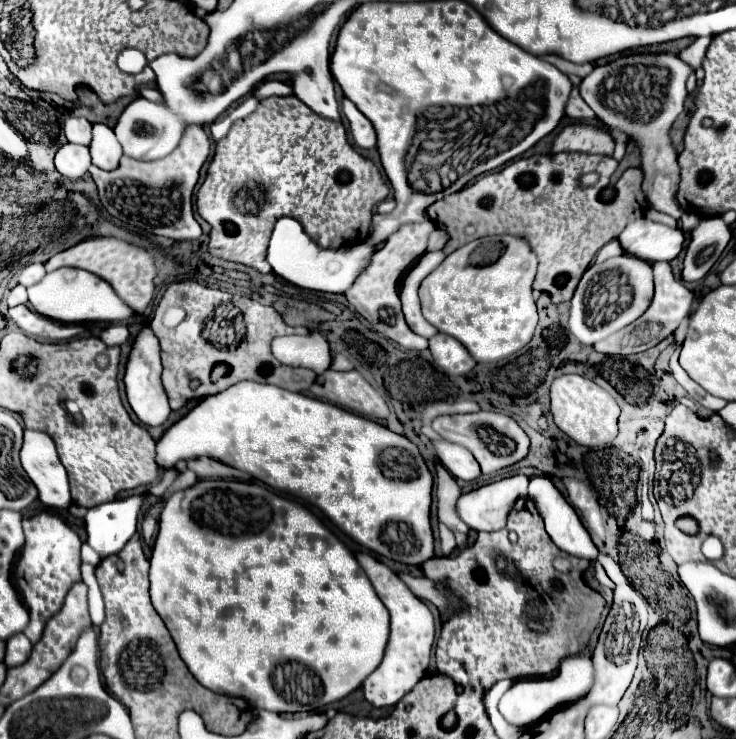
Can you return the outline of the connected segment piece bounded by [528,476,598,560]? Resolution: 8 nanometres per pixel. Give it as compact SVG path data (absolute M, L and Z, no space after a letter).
M534 476L530 478L530 490L528 490L528 496L534 500L536 504L536 510L540 512L544 524L546 524L546 532L548 536L552 538L552 542L572 554L572 556L578 556L578 558L586 558L586 560L596 560L598 558L598 548L594 546L594 542L590 540L590 534L586 532L586 528L582 526L578 514L574 512L574 508L566 502L566 498L558 492L558 488L552 484L550 478L546 476Z

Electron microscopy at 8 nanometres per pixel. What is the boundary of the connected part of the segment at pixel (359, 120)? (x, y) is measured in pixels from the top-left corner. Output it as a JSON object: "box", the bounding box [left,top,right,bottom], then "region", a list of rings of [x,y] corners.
{"box":[342,100,376,148],"region":[[[350,100],[342,102],[342,110],[344,110],[344,116],[350,120],[350,132],[352,132],[354,142],[360,148],[374,148],[376,146],[376,130],[372,126],[372,122]]]}

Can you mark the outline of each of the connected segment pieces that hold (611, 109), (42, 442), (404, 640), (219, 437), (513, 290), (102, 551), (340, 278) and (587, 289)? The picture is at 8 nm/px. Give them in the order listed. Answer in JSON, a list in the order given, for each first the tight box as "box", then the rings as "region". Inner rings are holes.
[{"box":[578,52,694,220],"region":[[[642,52],[620,56],[604,66],[596,66],[578,86],[580,96],[608,128],[616,128],[638,142],[642,150],[644,170],[642,190],[652,208],[670,214],[676,220],[682,216],[682,210],[676,200],[680,168],[676,162],[678,154],[670,142],[668,130],[684,108],[684,100],[688,96],[686,80],[692,72],[694,68],[688,66],[674,52]]]},{"box":[20,430,72,508],"region":[[[24,430],[24,446],[20,450],[20,460],[22,460],[22,468],[26,470],[26,474],[30,476],[30,480],[38,488],[38,500],[44,506],[48,506],[48,508],[68,508],[72,504],[66,470],[64,470],[64,466],[58,458],[54,440],[48,434],[38,432],[38,430]]]},{"box":[356,554,434,708],"region":[[[358,554],[356,560],[364,568],[378,598],[390,612],[390,640],[388,640],[380,666],[362,684],[364,698],[372,706],[378,706],[378,708],[394,706],[400,702],[404,694],[408,694],[414,688],[414,684],[420,678],[424,678],[428,670],[430,652],[434,644],[434,618],[432,618],[432,612],[426,608],[426,604],[420,602],[388,566],[384,566],[370,554]]]},{"box":[156,380,434,566],"region":[[[242,380],[224,392],[204,398],[192,412],[172,424],[156,442],[156,456],[156,462],[162,468],[172,468],[178,460],[208,456],[226,466],[248,472],[266,486],[320,508],[354,542],[384,558],[418,566],[434,556],[430,528],[432,474],[418,448],[406,436],[394,434],[386,426],[356,416],[354,412],[346,412],[334,404],[294,394],[274,384]]]},{"box":[420,234,538,364],"region":[[[504,234],[472,240],[466,246],[454,250],[450,256],[446,256],[444,262],[424,278],[420,286],[422,314],[438,328],[438,332],[454,336],[458,342],[462,342],[476,362],[488,364],[504,360],[522,350],[532,340],[534,328],[538,324],[538,312],[532,298],[536,266],[536,254],[522,238]]]},{"box":[84,494,145,558],"region":[[[145,494],[134,495],[88,510],[84,516],[88,544],[100,554],[100,558],[120,552],[126,540],[134,536],[144,498]]]},{"box":[284,222,376,294],"region":[[[284,222],[284,280],[308,288],[308,290],[320,290],[320,292],[332,292],[342,294],[348,290],[348,286],[354,284],[360,272],[364,272],[370,264],[372,254],[376,252],[374,244],[362,242],[354,244],[350,248],[320,248],[302,228],[300,222]]]},{"box":[568,254,654,346],"region":[[[622,254],[608,258],[602,264],[592,264],[580,278],[578,288],[570,300],[570,318],[568,318],[570,332],[578,338],[578,342],[588,346],[606,340],[614,332],[622,330],[624,326],[640,318],[648,308],[648,304],[652,302],[652,294],[654,294],[652,266],[648,262],[630,254]],[[624,308],[626,308],[626,322],[612,322],[612,316]]]}]

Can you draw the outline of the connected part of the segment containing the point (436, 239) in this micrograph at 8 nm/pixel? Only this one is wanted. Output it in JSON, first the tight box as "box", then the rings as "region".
{"box":[428,228,450,252],"region":[[[436,228],[436,230],[432,230],[430,232],[430,236],[428,236],[428,252],[434,252],[434,250],[442,250],[444,246],[446,246],[446,242],[450,240],[450,236],[448,236],[448,232],[446,230],[442,230],[442,228]]]}

